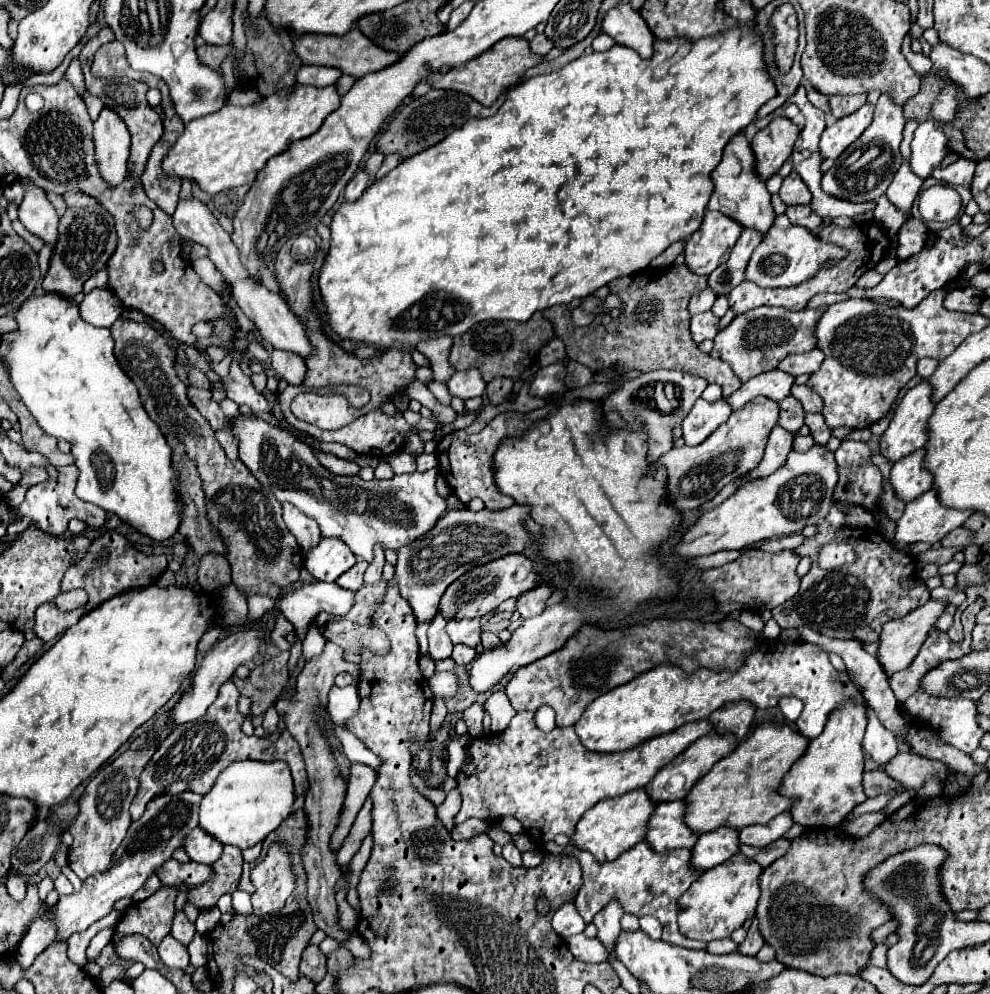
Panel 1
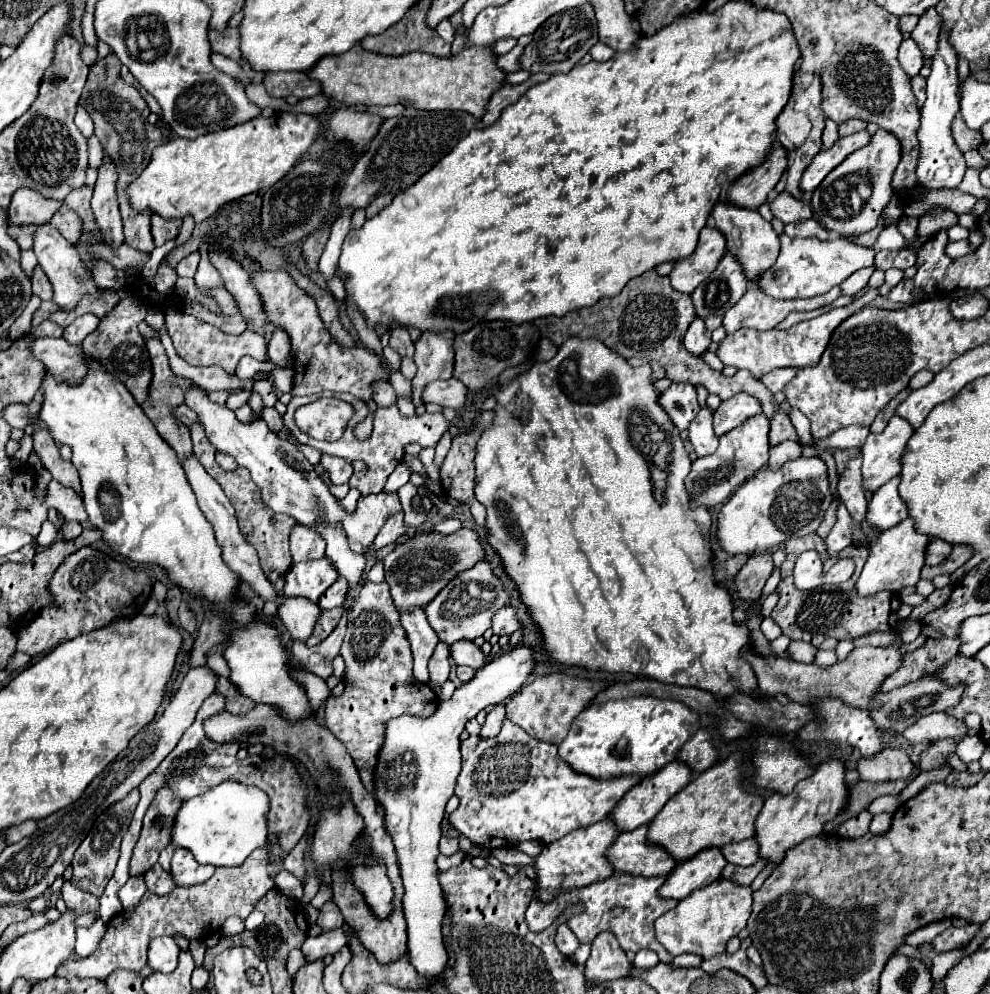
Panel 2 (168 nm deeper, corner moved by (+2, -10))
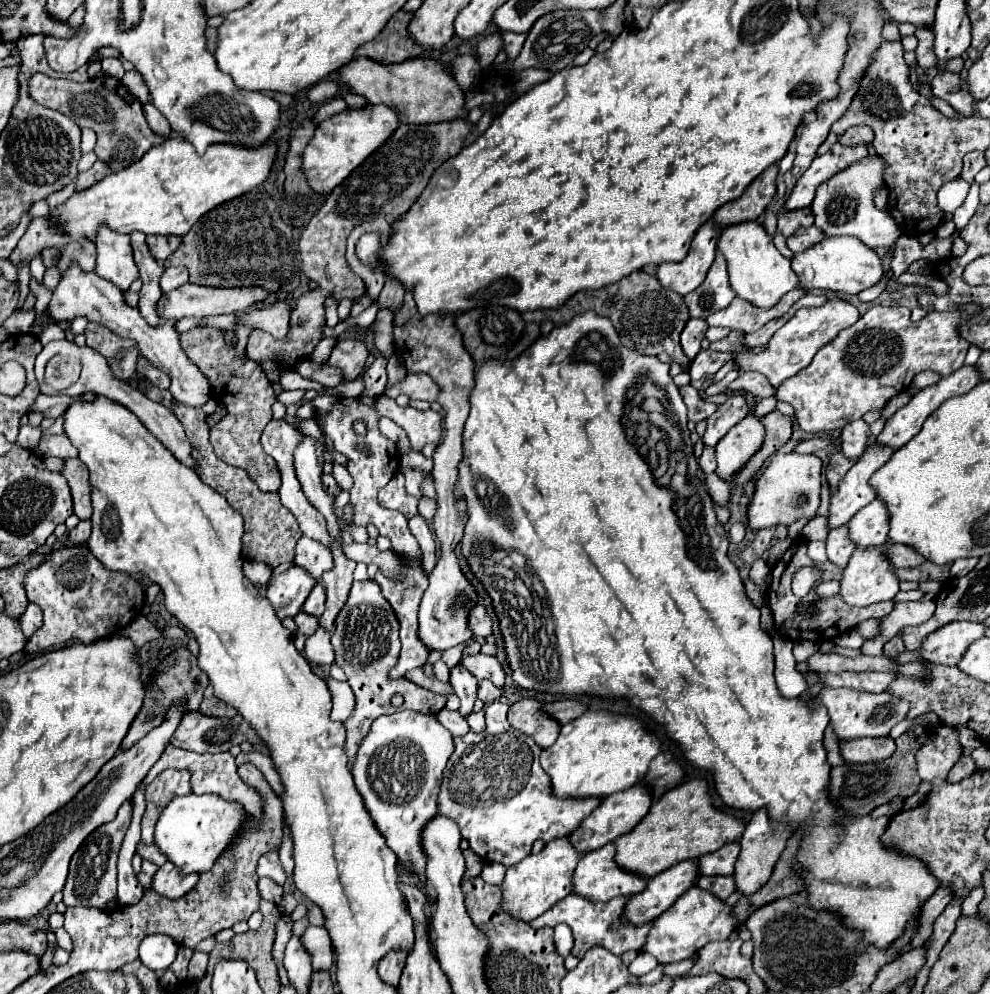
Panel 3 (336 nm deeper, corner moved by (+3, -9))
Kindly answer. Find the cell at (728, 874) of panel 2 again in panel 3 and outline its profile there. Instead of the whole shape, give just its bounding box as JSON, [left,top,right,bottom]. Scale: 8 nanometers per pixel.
[698,876,736,900]

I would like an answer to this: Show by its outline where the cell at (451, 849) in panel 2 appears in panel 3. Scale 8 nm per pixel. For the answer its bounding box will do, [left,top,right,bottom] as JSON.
[464,848,484,878]

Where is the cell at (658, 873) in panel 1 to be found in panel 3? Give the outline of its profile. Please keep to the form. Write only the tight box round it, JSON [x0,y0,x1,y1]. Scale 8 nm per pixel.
[530,894,652,958]

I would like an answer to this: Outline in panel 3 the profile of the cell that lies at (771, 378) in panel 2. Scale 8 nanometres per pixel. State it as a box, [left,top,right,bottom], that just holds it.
[728,372,774,398]

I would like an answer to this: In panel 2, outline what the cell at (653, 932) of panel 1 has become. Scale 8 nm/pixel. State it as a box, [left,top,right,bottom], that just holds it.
[633,949,659,969]

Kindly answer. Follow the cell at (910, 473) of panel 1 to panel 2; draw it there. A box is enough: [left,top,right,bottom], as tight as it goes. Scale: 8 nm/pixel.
[865,477,909,531]

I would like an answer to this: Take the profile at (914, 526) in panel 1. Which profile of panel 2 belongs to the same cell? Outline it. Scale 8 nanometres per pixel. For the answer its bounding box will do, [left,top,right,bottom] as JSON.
[855,519,929,597]

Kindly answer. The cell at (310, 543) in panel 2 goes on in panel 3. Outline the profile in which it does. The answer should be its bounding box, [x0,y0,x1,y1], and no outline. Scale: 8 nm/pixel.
[294,536,332,578]

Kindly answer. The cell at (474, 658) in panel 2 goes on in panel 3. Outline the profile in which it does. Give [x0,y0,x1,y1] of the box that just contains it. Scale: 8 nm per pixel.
[462,654,504,686]

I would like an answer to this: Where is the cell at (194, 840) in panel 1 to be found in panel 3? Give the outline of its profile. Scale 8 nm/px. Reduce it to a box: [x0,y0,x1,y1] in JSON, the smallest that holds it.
[152,862,200,898]

